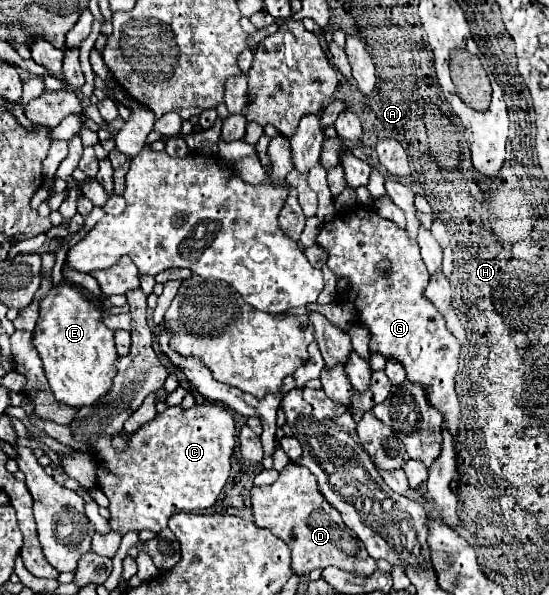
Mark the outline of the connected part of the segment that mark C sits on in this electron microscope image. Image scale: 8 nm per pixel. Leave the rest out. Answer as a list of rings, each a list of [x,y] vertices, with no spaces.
[[[217,403],[193,405],[187,411],[181,407],[167,407],[163,413],[157,413],[153,421],[139,427],[135,433],[127,435],[121,431],[121,435],[129,439],[123,451],[113,449],[111,437],[101,437],[99,443],[93,445],[93,449],[97,449],[97,461],[99,461],[97,483],[111,501],[109,523],[113,531],[119,531],[121,535],[143,529],[161,533],[163,529],[167,529],[167,521],[171,515],[179,511],[195,513],[215,505],[219,493],[227,483],[231,471],[229,459],[235,447],[235,421],[229,409]]]

